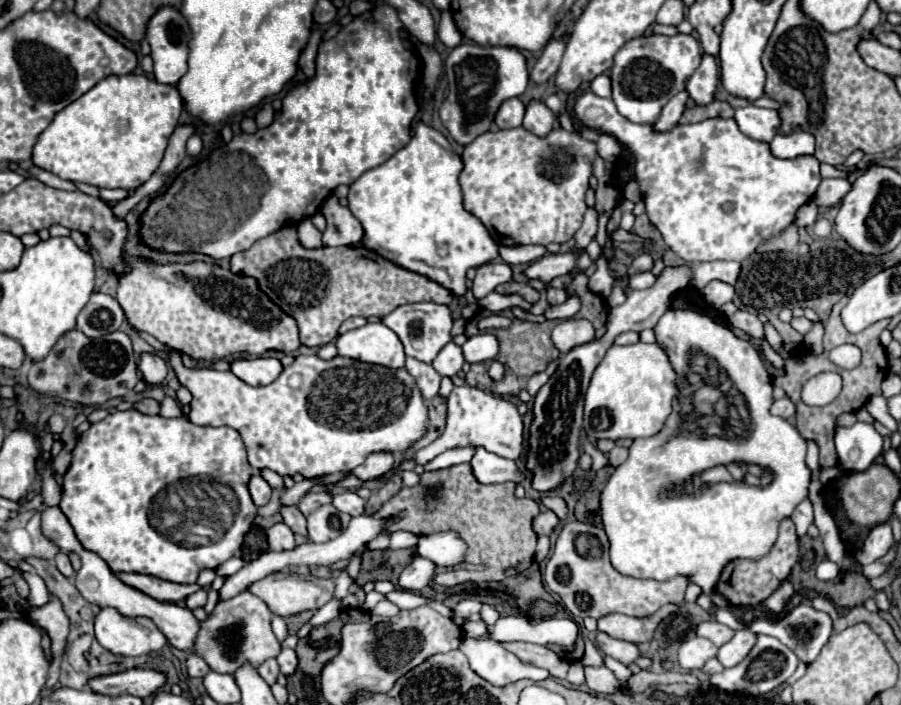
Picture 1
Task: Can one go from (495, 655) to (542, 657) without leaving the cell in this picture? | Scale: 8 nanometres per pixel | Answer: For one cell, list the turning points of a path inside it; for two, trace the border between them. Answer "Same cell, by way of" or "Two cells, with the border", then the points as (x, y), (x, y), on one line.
Two cells, with the border (501, 643), (508, 652), (517, 656), (520, 662), (546, 669), (551, 674), (551, 677)

